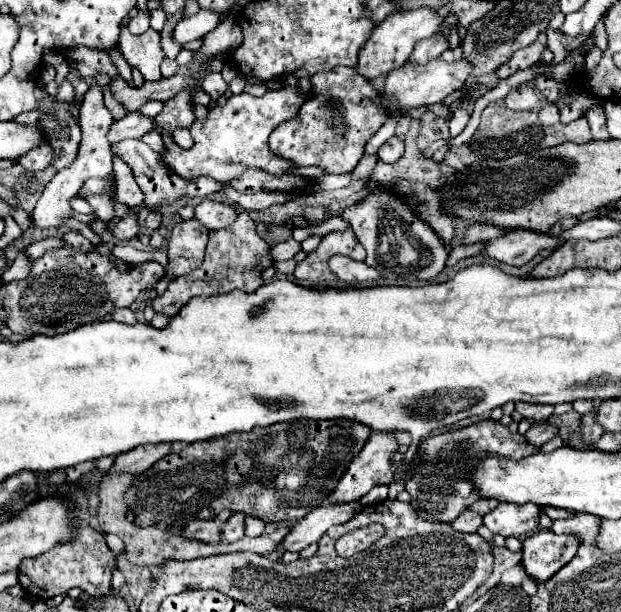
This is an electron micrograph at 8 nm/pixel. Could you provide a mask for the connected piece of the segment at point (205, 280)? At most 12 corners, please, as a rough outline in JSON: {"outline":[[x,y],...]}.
{"outline":[[241,212],[209,232],[203,264],[153,300],[173,318],[193,296],[255,292],[271,264]]}

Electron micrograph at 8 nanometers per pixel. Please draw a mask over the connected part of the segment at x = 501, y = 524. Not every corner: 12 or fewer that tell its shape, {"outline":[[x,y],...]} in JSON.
{"outline":[[499,504],[483,524],[505,538],[531,535],[535,504]]}

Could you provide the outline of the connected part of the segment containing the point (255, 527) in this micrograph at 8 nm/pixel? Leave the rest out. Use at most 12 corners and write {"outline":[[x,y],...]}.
{"outline":[[245,516],[245,534],[261,536],[263,520]]}

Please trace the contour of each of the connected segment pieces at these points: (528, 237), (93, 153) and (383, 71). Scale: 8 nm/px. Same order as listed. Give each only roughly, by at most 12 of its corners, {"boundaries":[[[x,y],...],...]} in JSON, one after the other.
{"boundaries":[[[509,230],[483,252],[509,266],[527,264],[559,242],[533,230]],[[97,74],[79,110],[79,154],[47,184],[33,226],[55,228],[89,178],[113,170],[113,124]],[[429,8],[395,12],[359,50],[357,72],[373,80],[401,68],[441,18]]]}

